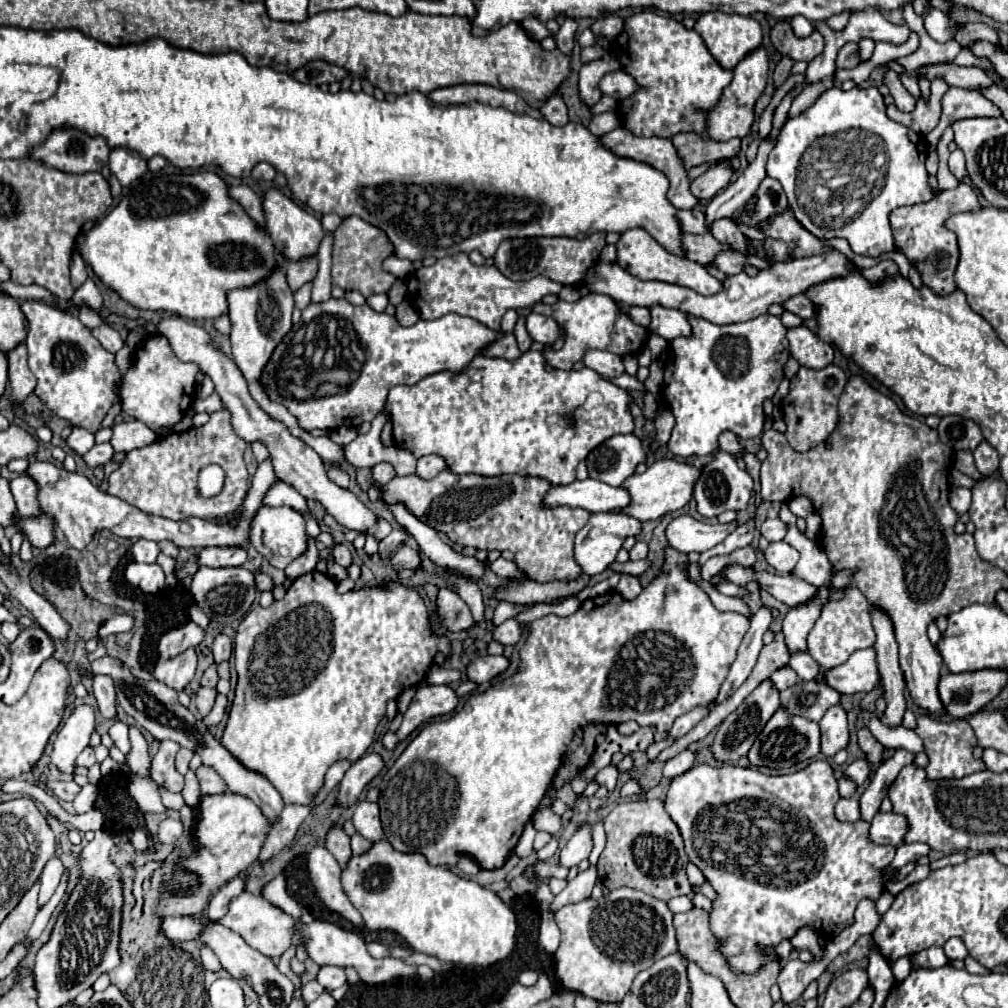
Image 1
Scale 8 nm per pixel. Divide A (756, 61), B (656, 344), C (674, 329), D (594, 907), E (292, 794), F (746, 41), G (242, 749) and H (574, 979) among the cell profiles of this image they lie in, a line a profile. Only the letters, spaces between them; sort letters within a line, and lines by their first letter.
A
B
C
D H
E G
F

